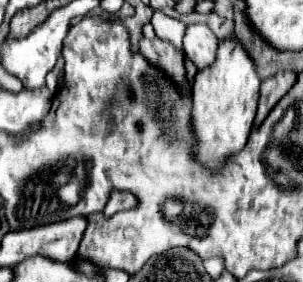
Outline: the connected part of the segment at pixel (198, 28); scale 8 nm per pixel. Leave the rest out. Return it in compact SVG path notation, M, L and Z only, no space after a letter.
M190 24L184 34L184 54L198 66L206 68L216 60L218 38L206 24Z

